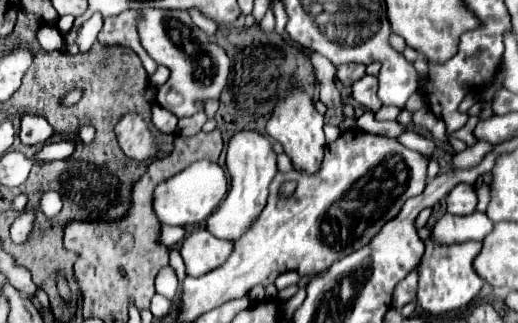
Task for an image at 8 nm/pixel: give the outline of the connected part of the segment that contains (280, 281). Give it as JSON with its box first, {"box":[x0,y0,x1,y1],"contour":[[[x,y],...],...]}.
{"box":[274,271,300,291],"contour":[[[288,271],[288,273],[282,273],[282,275],[276,279],[274,285],[280,285],[278,291],[282,291],[282,289],[286,289],[286,287],[290,287],[290,285],[296,285],[298,281],[300,281],[300,275],[298,275],[296,271]]]}

